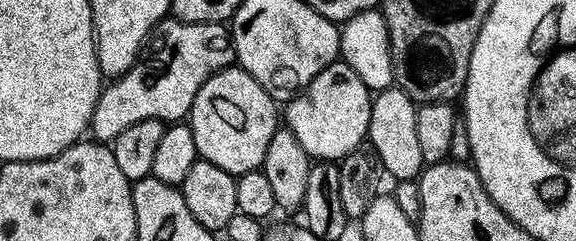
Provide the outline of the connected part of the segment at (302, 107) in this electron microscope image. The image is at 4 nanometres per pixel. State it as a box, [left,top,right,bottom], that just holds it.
[284,59,372,163]

